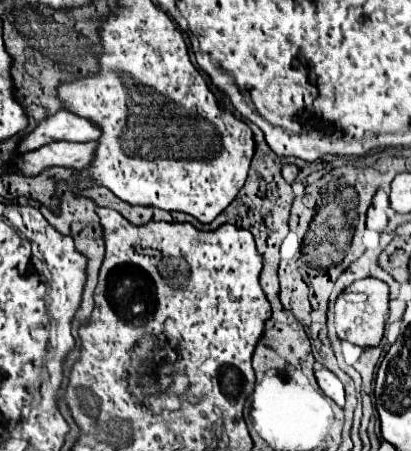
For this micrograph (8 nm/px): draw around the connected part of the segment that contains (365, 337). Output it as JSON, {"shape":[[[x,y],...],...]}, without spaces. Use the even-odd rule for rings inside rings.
{"shape":[[[366,277],[348,285],[336,299],[334,305],[334,327],[336,335],[342,341],[348,341],[356,347],[376,347],[384,333],[384,323],[388,319],[388,285],[380,279]]]}

